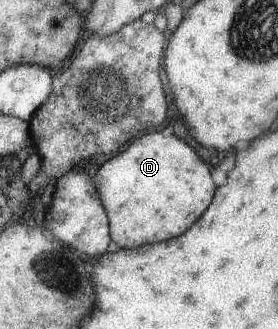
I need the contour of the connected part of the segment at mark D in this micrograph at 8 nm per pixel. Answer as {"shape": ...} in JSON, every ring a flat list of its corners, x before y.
{"shape":[[158,131,142,135,128,149,106,160,91,179,110,216,114,243,121,248,137,248,182,235,206,211,216,191,208,165,198,153,175,134,164,136]]}

